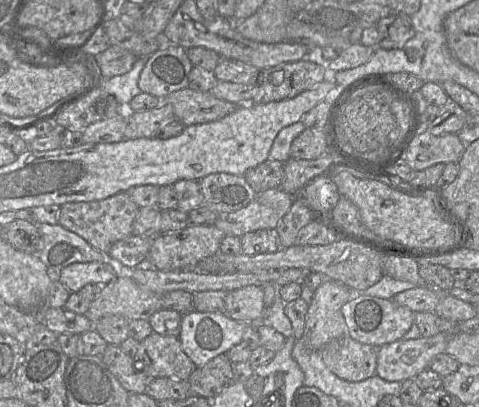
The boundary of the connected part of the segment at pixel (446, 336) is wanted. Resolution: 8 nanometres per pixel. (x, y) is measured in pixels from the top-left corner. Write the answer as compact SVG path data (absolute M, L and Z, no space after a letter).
M439 332L432 337L400 339L380 346L376 375L389 382L403 382L424 369L429 368L432 359L445 352L453 333Z

